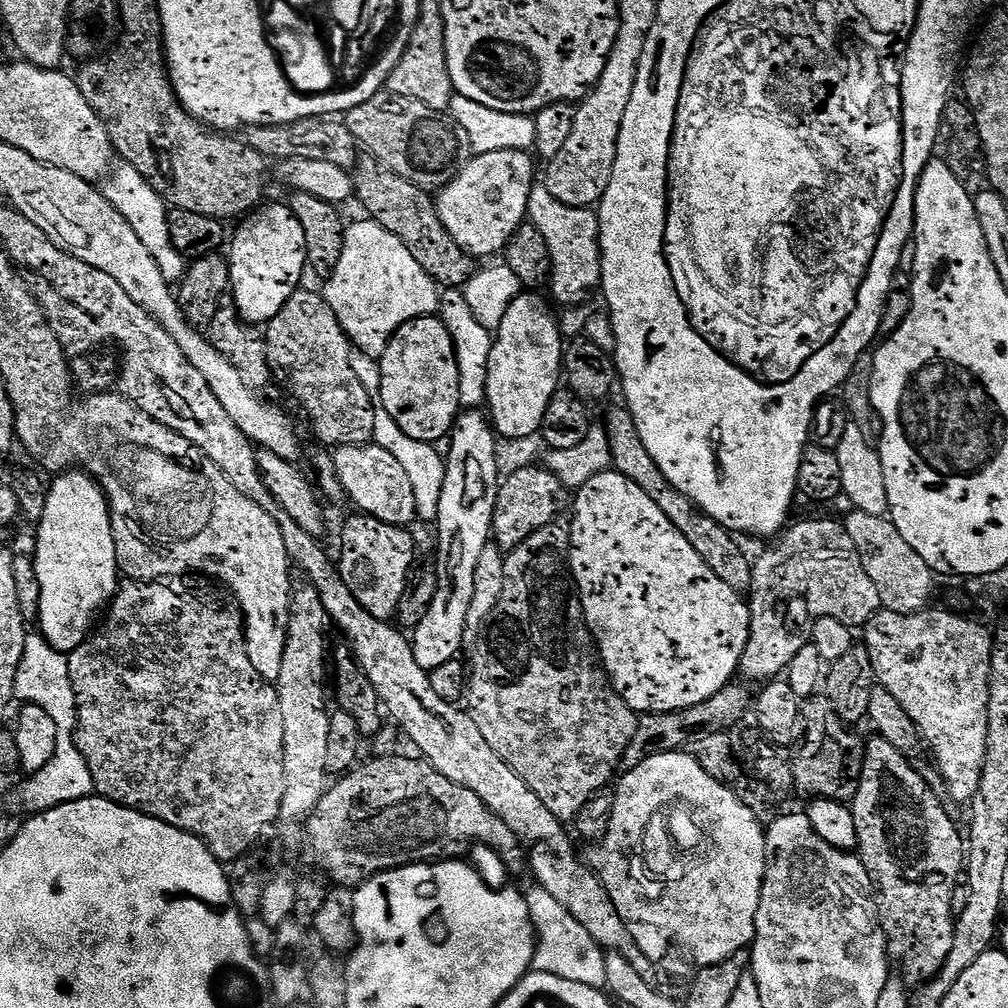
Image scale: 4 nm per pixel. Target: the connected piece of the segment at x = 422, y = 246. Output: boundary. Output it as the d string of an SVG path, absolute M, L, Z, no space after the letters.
M317 118L300 120L296 124L267 124L247 129L242 139L269 161L314 158L314 162L325 160L334 162L334 166L339 168L354 169L354 196L369 210L371 219L377 220L383 228L390 230L390 234L404 243L406 250L414 254L418 266L422 266L422 270L426 270L426 274L430 274L437 285L449 284L450 287L459 289L478 271L477 261L464 252L462 246L458 246L458 242L450 238L446 226L442 226L435 199L429 193L371 158L364 158L357 168L354 167L358 145L348 127L339 119Z

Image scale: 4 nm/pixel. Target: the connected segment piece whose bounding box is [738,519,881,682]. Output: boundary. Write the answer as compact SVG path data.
M837 519L794 524L785 527L777 544L755 557L752 565L752 586L746 600L752 609L750 638L738 669L748 682L767 682L787 673L798 650L809 644L817 620L832 617L842 624L863 626L881 611L878 589L870 582L843 523Z

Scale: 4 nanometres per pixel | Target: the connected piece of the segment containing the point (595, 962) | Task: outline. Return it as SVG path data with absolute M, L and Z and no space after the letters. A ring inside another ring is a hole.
M538 886L527 889L526 899L532 929L536 931L536 953L532 955L532 968L545 972L552 980L562 978L566 984L581 984L601 990L607 989L606 982L606 952L584 927L578 923L578 918L566 910L547 890Z

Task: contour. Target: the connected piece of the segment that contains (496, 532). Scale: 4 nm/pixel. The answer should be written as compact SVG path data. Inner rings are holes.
M544 466L520 468L509 476L507 473L500 485L492 519L492 540L500 551L505 554L514 551L523 540L530 538L530 534L534 534L534 530L542 530L542 526L553 523L557 519L556 503L565 492L564 484Z

